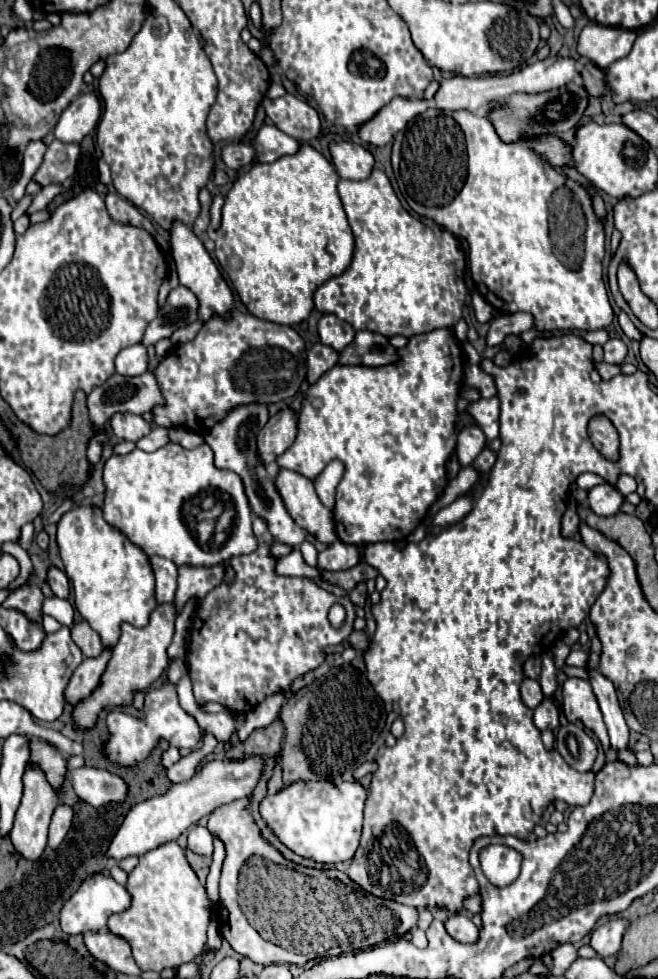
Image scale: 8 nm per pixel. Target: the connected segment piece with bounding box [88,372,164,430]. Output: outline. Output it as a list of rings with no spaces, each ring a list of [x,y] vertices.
[[[144,372],[142,376],[136,378],[128,378],[128,376],[120,376],[114,374],[110,376],[104,384],[100,384],[98,388],[94,388],[88,394],[88,410],[90,410],[90,420],[94,424],[96,430],[100,430],[114,414],[118,412],[130,412],[130,414],[144,414],[150,412],[156,404],[162,404],[162,394],[158,390],[156,378],[152,372]]]

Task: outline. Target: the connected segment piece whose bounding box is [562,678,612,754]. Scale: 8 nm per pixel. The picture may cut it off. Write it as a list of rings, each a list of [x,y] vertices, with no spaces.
[[[568,678],[562,686],[562,708],[568,720],[580,720],[588,730],[596,734],[596,738],[604,748],[604,754],[612,752],[608,732],[604,728],[602,712],[598,708],[590,682],[580,678]]]

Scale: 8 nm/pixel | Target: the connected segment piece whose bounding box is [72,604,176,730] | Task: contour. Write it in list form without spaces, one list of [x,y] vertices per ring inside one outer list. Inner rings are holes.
[[[160,604],[150,614],[148,626],[134,628],[130,624],[122,624],[120,640],[114,646],[112,658],[104,670],[104,676],[100,678],[100,684],[96,686],[92,696],[80,700],[80,704],[76,704],[76,708],[72,712],[74,730],[94,728],[98,714],[106,706],[130,706],[136,692],[146,692],[150,688],[150,684],[160,678],[160,674],[166,670],[166,666],[170,662],[166,656],[166,648],[174,636],[174,620],[176,620],[174,616],[176,616],[174,604]],[[156,668],[158,668],[158,676],[156,676]]]

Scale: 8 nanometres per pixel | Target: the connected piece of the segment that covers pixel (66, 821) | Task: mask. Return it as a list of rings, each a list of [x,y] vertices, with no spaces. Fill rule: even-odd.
[[[60,802],[56,812],[52,814],[52,824],[50,824],[50,834],[48,834],[50,848],[56,848],[64,840],[70,824],[72,824],[72,808],[68,804]]]

